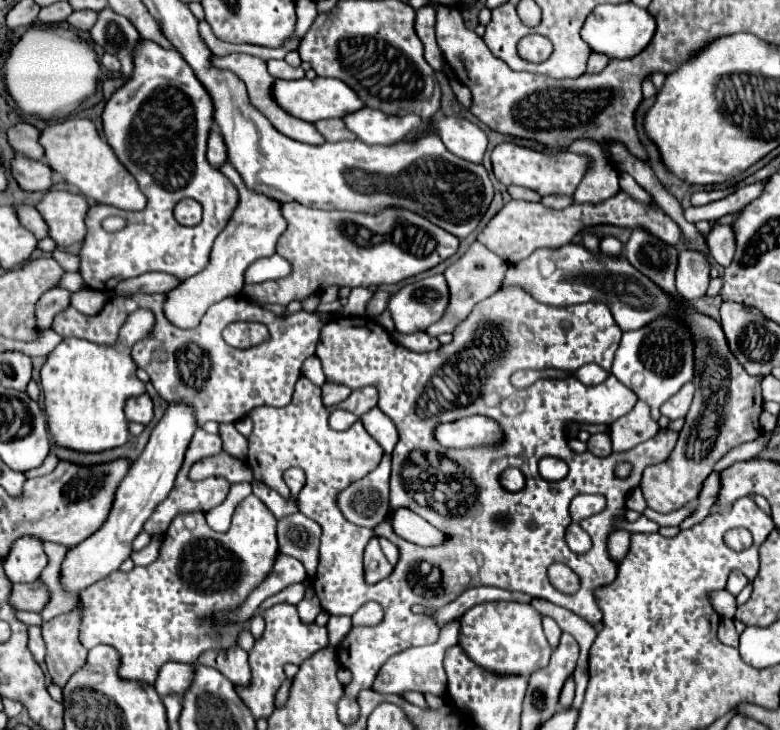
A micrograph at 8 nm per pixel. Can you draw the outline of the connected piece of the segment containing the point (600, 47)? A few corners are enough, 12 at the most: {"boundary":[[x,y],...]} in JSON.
{"boundary":[[633,2],[597,6],[581,30],[591,50],[631,58],[655,18]]}

